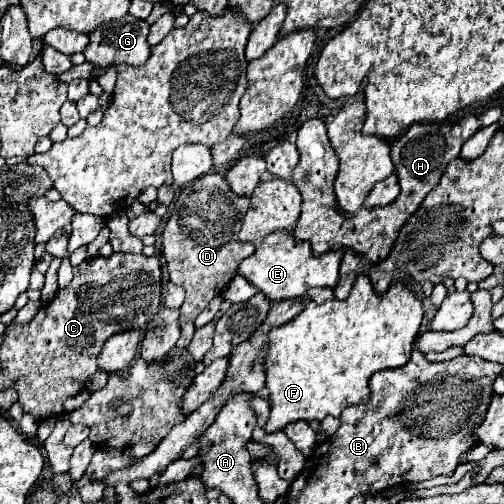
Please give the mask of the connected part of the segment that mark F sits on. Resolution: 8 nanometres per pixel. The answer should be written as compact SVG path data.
M360 275L354 281L354 287L346 301L334 299L324 301L322 305L316 305L312 301L296 319L292 319L292 323L272 329L268 333L268 355L264 357L266 389L270 393L270 417L266 423L266 431L280 431L288 423L294 423L298 419L322 421L328 415L338 417L350 405L368 403L370 377L380 369L396 369L408 363L412 343L422 323L422 315L422 303L404 285L394 283L386 295L378 297L372 291L370 279L366 275Z

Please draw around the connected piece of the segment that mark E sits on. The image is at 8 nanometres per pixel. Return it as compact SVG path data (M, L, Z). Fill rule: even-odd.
M276 231L268 235L254 251L254 255L246 257L238 271L254 285L258 287L268 301L284 301L302 297L310 287L336 287L338 283L338 267L340 259L344 255L344 249L332 249L320 257L314 257L310 251L310 243L296 243L294 235L290 231Z

